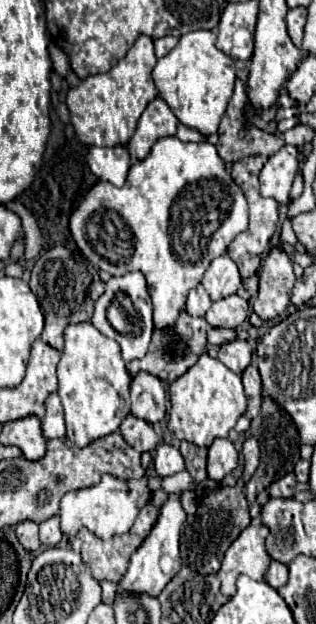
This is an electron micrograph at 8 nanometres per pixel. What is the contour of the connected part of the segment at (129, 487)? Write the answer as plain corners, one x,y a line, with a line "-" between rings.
104,474
96,486
68,492
60,502
62,534
66,534
68,538
74,538
80,528
88,528
92,534
96,534
102,540
126,534
132,528
140,508
146,506
150,500
146,482
148,482
148,476
142,476
140,480
118,480
110,474

